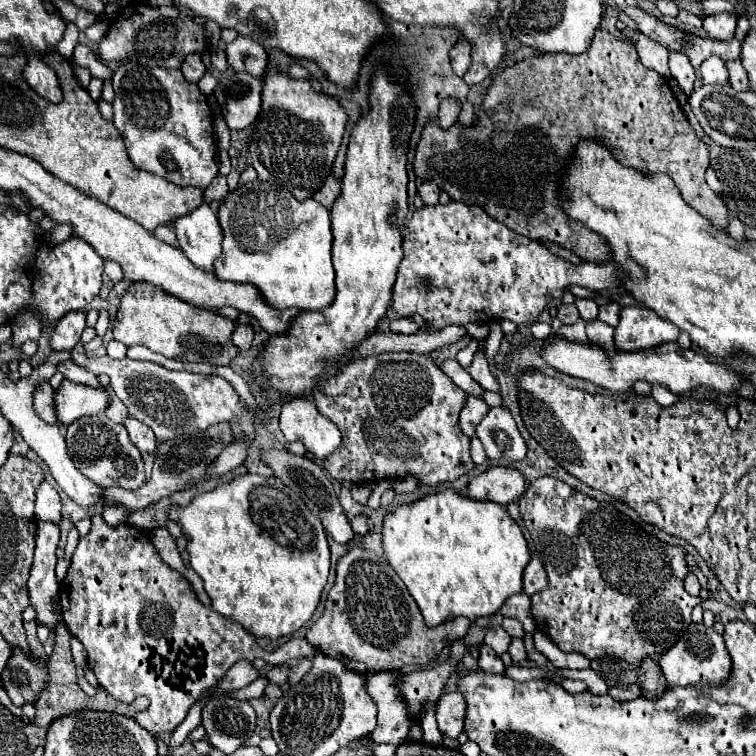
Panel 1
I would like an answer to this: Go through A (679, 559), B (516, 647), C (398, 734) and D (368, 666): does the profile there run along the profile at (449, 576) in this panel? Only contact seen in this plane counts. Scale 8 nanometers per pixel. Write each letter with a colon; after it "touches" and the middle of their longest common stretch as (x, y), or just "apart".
A: touches (526, 540)
B: apart
C: apart
D: touches (415, 600)

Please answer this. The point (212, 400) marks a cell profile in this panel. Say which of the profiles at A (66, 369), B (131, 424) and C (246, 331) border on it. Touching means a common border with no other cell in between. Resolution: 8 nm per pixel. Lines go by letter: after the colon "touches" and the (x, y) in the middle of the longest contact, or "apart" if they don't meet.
A: touches (85, 367)
B: touches (146, 425)
C: apart

